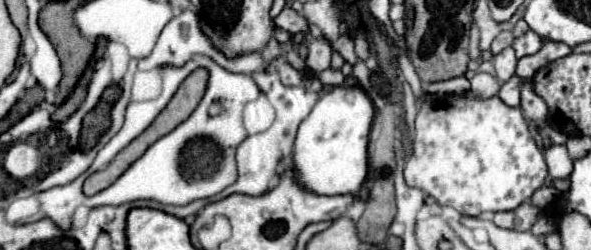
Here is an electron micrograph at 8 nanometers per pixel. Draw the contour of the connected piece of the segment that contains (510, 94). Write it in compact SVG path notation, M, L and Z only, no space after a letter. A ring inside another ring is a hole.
M511 77L507 83L503 83L499 91L499 99L509 107L519 107L519 89L521 89L519 77Z

